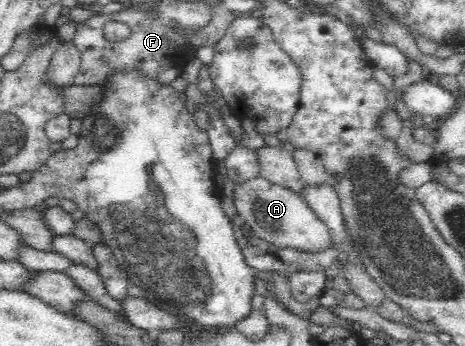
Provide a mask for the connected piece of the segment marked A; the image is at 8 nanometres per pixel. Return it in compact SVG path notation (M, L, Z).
M259 174L250 179L234 183L233 202L237 213L250 225L250 228L262 240L278 247L296 250L324 249L332 245L326 225L315 215L309 203L289 188L272 184Z

